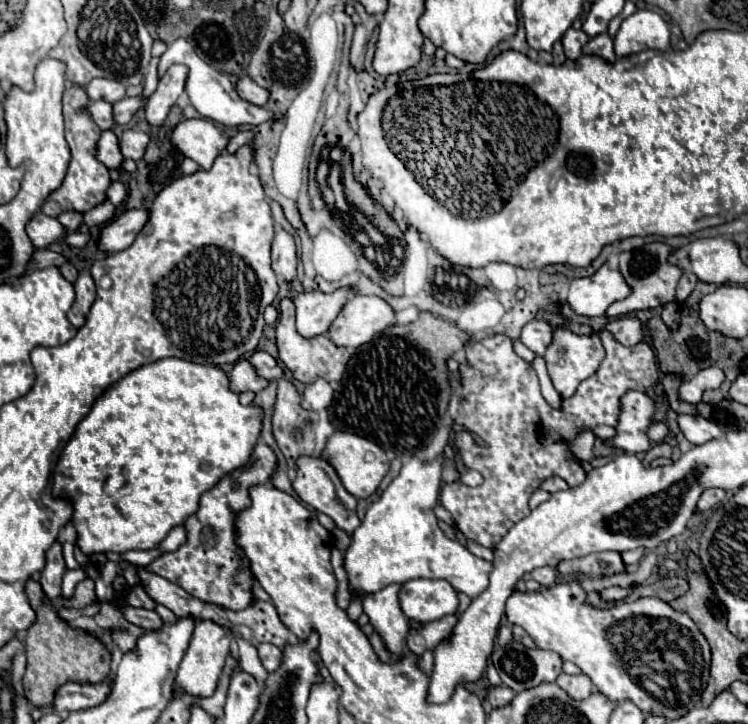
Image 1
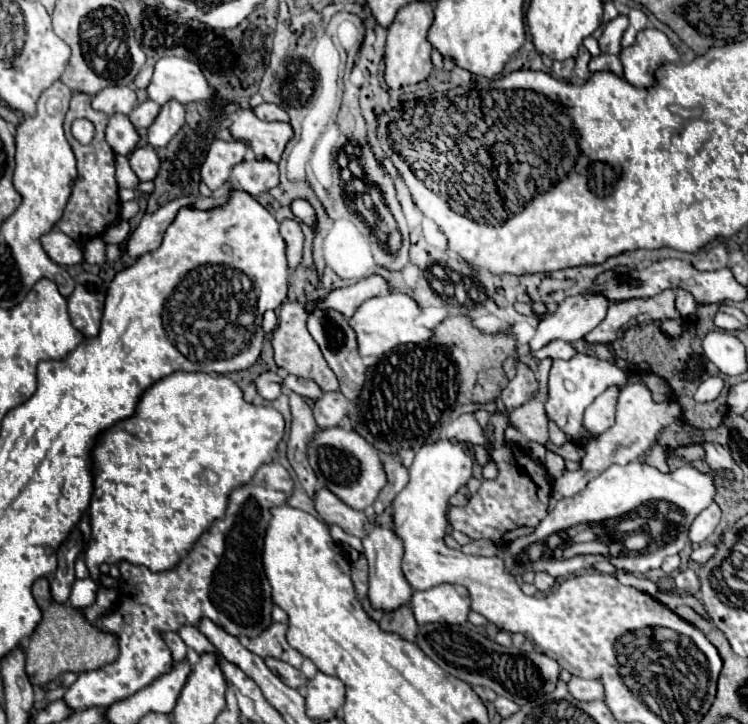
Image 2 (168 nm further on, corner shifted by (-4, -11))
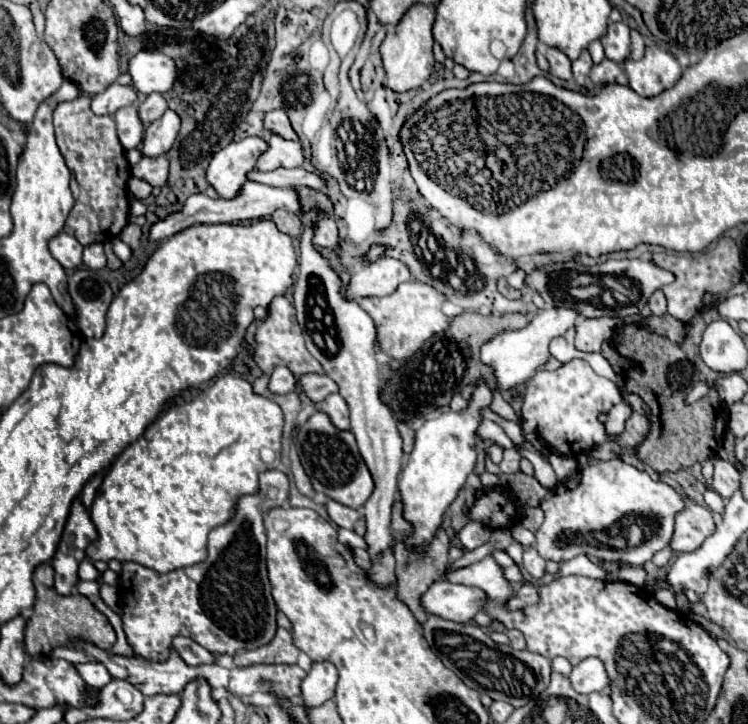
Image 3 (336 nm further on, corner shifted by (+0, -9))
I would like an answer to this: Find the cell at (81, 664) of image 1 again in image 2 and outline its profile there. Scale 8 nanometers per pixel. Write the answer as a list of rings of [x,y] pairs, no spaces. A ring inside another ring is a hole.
[[[41,577],[33,583],[33,595],[43,611],[43,619],[35,627],[35,631],[27,643],[27,649],[25,649],[27,673],[29,673],[31,683],[35,683],[35,679],[37,679],[37,683],[47,685],[59,673],[67,673],[67,671],[85,673],[91,669],[99,669],[107,663],[113,663],[113,659],[117,659],[119,643],[117,643],[115,635],[105,633],[99,627],[91,625],[85,619],[83,611],[79,611],[71,605],[61,605],[61,603],[49,599],[49,595],[45,595],[45,593],[51,593],[51,589],[49,589],[49,581],[45,577]]]

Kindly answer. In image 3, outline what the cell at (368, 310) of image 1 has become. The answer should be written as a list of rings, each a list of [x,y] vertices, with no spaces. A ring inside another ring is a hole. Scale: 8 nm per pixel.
[[[407,281],[397,287],[395,293],[387,297],[367,297],[359,299],[363,311],[367,311],[377,327],[377,343],[383,353],[397,361],[409,359],[433,333],[445,331],[449,327],[449,319],[441,313],[443,295],[437,293],[431,285],[419,281]]]

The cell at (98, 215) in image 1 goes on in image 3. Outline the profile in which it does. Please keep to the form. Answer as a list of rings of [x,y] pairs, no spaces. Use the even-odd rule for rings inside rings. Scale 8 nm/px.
[[[129,223],[129,225],[119,233],[119,239],[125,241],[131,249],[133,249],[133,247],[137,249],[137,247],[139,247],[139,241],[141,241],[141,227]]]

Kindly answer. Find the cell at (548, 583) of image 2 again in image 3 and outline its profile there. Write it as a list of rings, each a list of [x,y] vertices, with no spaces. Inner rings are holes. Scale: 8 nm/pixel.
[[[525,549],[523,567],[533,579],[541,579],[545,575],[545,559],[541,559],[535,549]]]

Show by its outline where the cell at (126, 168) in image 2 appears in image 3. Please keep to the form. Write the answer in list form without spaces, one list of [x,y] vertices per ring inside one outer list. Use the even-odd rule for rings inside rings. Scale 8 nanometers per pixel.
[[[133,175],[129,177],[127,187],[129,187],[129,191],[131,191],[137,199],[145,199],[145,197],[149,197],[149,195],[151,195],[151,185],[149,185],[147,181],[141,181],[141,179],[133,177]]]

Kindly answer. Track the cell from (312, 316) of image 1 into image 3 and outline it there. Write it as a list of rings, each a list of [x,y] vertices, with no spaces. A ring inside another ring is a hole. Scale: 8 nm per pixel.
[[[381,257],[379,261],[373,261],[351,275],[345,297],[349,297],[349,301],[359,297],[385,297],[393,293],[397,285],[409,279],[411,275],[401,261]]]

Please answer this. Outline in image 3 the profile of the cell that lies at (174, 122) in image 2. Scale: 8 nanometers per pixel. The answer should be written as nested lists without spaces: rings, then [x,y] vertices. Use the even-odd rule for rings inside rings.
[[[167,109],[165,115],[157,121],[153,121],[147,129],[145,129],[145,139],[141,145],[143,155],[147,157],[157,157],[169,151],[169,147],[173,145],[177,131],[179,131],[181,119],[173,109]]]

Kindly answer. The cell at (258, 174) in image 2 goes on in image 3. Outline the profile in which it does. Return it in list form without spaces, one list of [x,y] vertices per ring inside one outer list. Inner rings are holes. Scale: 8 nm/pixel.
[[[281,167],[281,169],[269,171],[269,173],[253,169],[253,173],[249,173],[249,181],[265,183],[265,185],[271,185],[271,187],[293,187],[293,189],[311,187],[311,189],[317,189],[317,191],[321,191],[325,187],[325,183],[319,175],[309,173],[301,167],[295,167],[295,169]]]

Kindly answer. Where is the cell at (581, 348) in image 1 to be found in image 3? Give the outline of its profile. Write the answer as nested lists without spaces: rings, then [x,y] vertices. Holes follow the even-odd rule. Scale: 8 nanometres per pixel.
[[[573,359],[555,371],[539,371],[527,383],[521,417],[525,419],[527,431],[545,439],[555,453],[575,457],[607,441],[605,427],[597,421],[597,415],[621,401],[621,391],[613,381],[597,375],[587,361]]]

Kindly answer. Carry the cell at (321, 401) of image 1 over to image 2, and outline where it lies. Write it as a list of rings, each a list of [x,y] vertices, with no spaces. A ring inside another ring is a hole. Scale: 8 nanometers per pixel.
[[[339,391],[323,393],[323,397],[313,403],[313,417],[321,429],[337,427],[349,417],[349,401]]]

